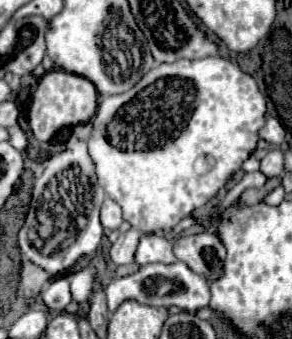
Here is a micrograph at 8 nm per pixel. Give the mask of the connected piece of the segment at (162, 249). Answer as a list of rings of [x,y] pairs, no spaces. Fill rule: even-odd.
[[[143,235],[135,251],[135,261],[139,265],[173,263],[175,255],[171,253],[171,243],[167,239],[151,239],[151,235]]]

